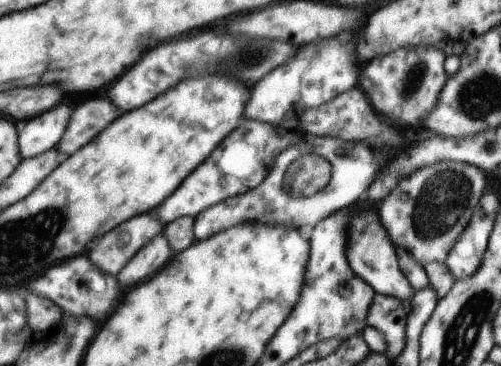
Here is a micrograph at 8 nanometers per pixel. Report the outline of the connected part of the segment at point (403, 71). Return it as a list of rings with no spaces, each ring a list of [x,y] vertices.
[[[411,47],[401,49],[381,59],[373,59],[361,71],[359,85],[363,87],[365,95],[369,97],[371,105],[377,105],[377,111],[399,127],[423,127],[425,119],[435,109],[440,98],[441,90],[448,78],[444,68],[445,55],[435,47]]]

